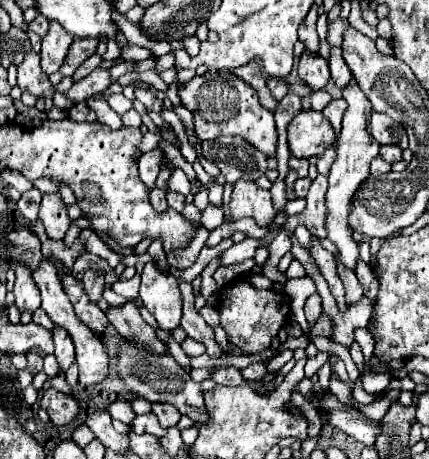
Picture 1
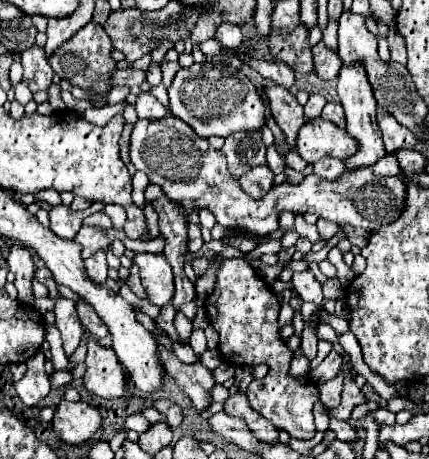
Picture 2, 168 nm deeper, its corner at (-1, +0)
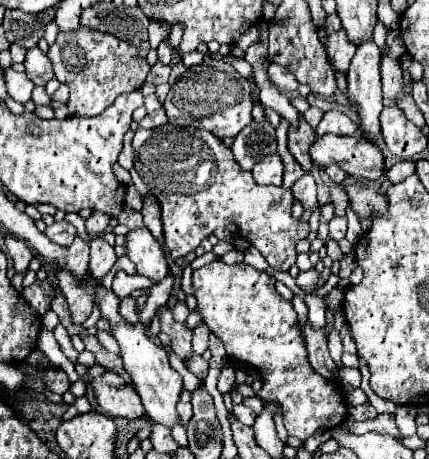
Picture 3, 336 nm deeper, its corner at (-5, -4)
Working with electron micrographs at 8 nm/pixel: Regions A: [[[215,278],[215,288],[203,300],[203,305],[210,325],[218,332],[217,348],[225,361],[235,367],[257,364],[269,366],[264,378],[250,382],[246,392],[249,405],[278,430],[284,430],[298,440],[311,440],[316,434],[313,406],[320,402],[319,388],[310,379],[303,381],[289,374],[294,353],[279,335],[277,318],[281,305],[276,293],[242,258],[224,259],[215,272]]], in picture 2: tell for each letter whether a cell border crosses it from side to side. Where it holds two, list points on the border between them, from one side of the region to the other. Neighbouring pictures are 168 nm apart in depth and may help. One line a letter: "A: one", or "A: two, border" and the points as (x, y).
A: one

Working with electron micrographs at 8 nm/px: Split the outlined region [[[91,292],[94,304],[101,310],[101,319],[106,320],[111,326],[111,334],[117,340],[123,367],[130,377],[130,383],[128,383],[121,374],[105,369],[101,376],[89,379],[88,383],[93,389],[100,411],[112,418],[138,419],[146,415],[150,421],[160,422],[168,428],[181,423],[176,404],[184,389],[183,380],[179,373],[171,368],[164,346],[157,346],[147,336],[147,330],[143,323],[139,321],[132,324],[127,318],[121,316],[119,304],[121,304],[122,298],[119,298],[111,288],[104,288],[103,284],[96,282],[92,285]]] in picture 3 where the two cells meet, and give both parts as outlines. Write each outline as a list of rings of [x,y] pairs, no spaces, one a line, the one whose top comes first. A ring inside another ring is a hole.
[[[96,282],[92,285],[91,292],[94,297],[94,304],[101,310],[101,319],[106,320],[111,326],[111,334],[117,340],[123,367],[130,377],[130,383],[132,383],[134,390],[137,390],[142,409],[145,409],[148,419],[160,422],[168,428],[181,423],[178,418],[176,404],[180,398],[181,391],[184,389],[183,380],[179,373],[171,368],[164,346],[157,346],[147,336],[147,330],[143,323],[139,321],[132,324],[127,318],[121,316],[119,304],[121,304],[122,298],[119,298],[111,288],[104,288],[103,284]]]
[[[103,371],[101,376],[89,379],[96,402],[102,413],[110,417],[138,419],[144,415],[140,397],[132,383],[123,379],[121,374],[113,371]]]

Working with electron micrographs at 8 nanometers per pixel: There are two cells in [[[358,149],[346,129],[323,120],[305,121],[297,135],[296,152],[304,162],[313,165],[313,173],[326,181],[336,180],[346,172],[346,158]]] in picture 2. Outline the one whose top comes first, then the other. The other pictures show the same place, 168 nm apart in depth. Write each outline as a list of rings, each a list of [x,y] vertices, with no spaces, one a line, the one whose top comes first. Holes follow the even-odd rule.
[[[321,117],[305,121],[297,135],[296,152],[308,164],[325,157],[346,161],[356,149],[358,142],[346,133],[346,129],[338,128]]]
[[[321,158],[321,160],[314,162],[312,165],[313,173],[326,181],[336,180],[343,172],[346,172],[346,161],[337,158]]]

